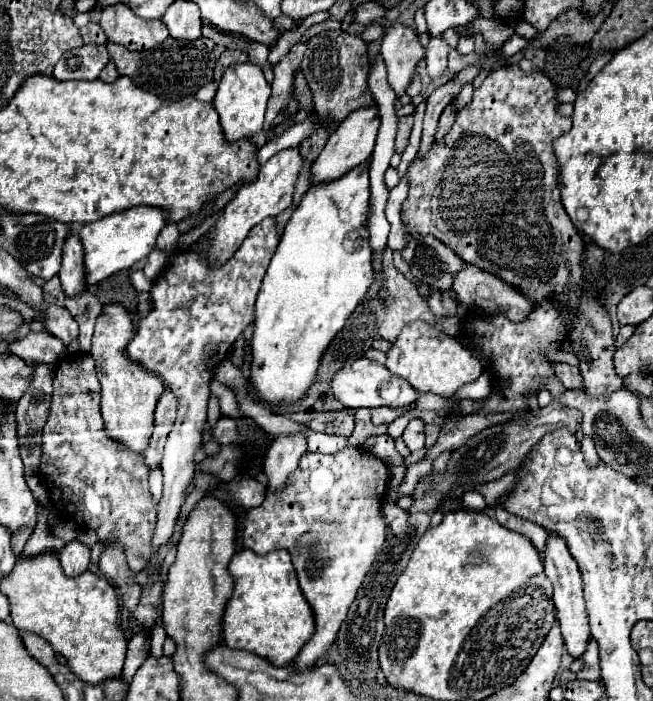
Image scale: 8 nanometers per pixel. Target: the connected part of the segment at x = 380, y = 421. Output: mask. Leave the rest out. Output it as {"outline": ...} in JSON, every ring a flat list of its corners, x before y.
{"outline":[[376,407,372,409,372,423,374,425,388,425,394,419,398,419,402,413,398,413,398,409,388,409,388,407]]}

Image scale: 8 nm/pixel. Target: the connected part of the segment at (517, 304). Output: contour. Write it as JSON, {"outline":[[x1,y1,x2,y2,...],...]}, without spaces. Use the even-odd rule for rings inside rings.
{"outline":[[466,265,460,273,456,273,454,293,456,299,468,309,500,309,500,313,516,323,524,321,524,317,528,317,528,309,532,309,530,299,526,299,502,279,480,271,474,265]]}

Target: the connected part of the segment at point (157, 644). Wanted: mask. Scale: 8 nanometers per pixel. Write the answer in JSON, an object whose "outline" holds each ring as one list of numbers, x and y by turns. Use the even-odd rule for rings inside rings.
{"outline":[[162,615,158,618,154,629,150,632,150,639,151,639,151,648,150,648,150,655,154,657,161,657,164,655,163,653,163,644,165,639,167,638,163,621]]}

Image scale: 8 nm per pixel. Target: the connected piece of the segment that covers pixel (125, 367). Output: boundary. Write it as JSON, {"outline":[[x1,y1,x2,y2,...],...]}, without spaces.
{"outline":[[108,303,96,319,90,353,96,361,96,375,102,385,102,417,106,421,108,435,124,443,134,453,142,455,152,433,154,407,164,393,164,383,140,363,126,357,126,345,130,343,134,333,136,329,128,309,120,303]]}

